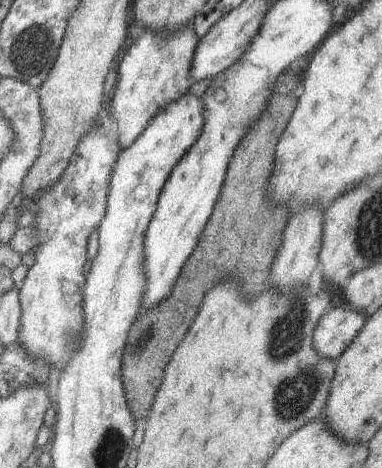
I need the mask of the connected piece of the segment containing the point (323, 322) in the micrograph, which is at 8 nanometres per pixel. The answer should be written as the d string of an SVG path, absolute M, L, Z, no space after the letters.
M350 306L331 307L318 321L313 332L313 347L323 357L336 361L365 325L364 312Z

